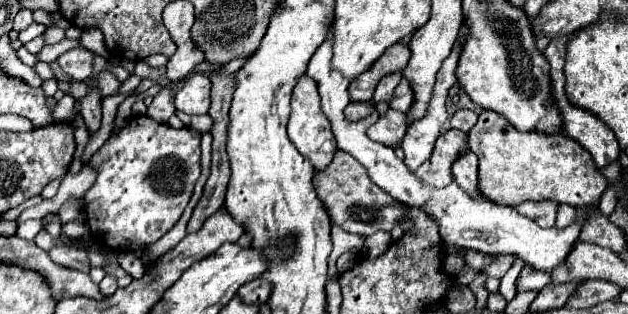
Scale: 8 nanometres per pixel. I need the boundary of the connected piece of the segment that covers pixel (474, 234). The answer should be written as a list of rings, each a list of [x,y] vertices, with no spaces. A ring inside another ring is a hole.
[[[332,33],[326,37],[326,41],[312,55],[306,73],[312,75],[312,79],[316,79],[316,83],[318,83],[318,91],[320,91],[320,99],[322,99],[322,111],[332,125],[338,149],[344,149],[350,155],[354,155],[368,169],[370,179],[378,187],[382,187],[386,193],[390,193],[394,199],[398,199],[404,205],[412,205],[412,207],[420,207],[420,209],[428,211],[438,221],[440,235],[446,243],[454,243],[454,245],[460,245],[464,249],[476,249],[476,251],[484,251],[484,253],[498,253],[498,255],[516,253],[526,263],[534,265],[540,271],[552,271],[552,265],[562,265],[568,259],[568,255],[574,249],[574,243],[578,241],[582,225],[586,223],[588,215],[596,211],[596,207],[578,207],[574,223],[564,227],[564,229],[558,229],[558,227],[542,229],[536,223],[532,223],[532,219],[516,213],[514,207],[472,199],[456,183],[452,183],[444,189],[424,187],[414,177],[414,173],[410,173],[406,169],[404,161],[396,157],[392,147],[376,143],[366,135],[366,129],[372,125],[372,119],[348,121],[344,117],[344,109],[350,103],[348,81],[342,75],[336,75],[336,71],[332,71],[330,59],[332,59]]]

